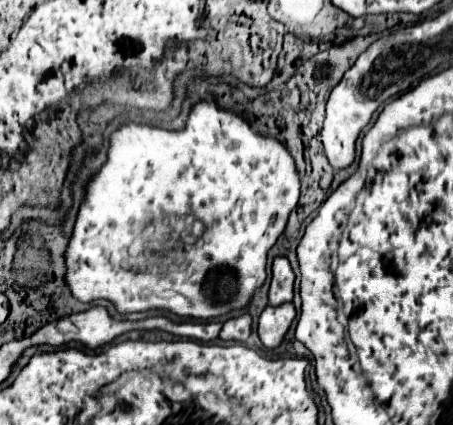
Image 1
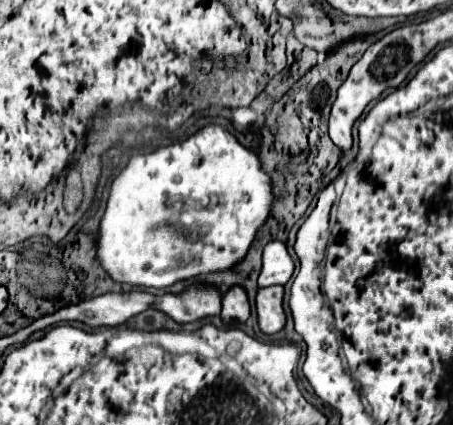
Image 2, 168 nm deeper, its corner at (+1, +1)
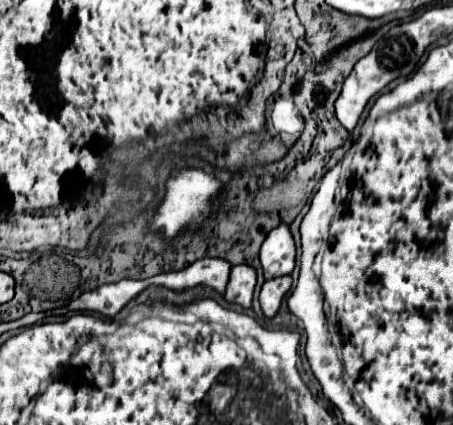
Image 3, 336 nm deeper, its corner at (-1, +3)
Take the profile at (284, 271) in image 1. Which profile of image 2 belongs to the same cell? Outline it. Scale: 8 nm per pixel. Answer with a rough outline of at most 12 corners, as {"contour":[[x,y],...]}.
{"contour":[[271,241],[263,251],[259,287],[285,285],[293,259],[285,243]]}

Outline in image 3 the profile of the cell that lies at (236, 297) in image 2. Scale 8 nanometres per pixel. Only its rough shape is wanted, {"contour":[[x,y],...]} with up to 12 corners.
{"contour":[[235,265],[225,299],[251,307],[257,273],[251,265]]}

